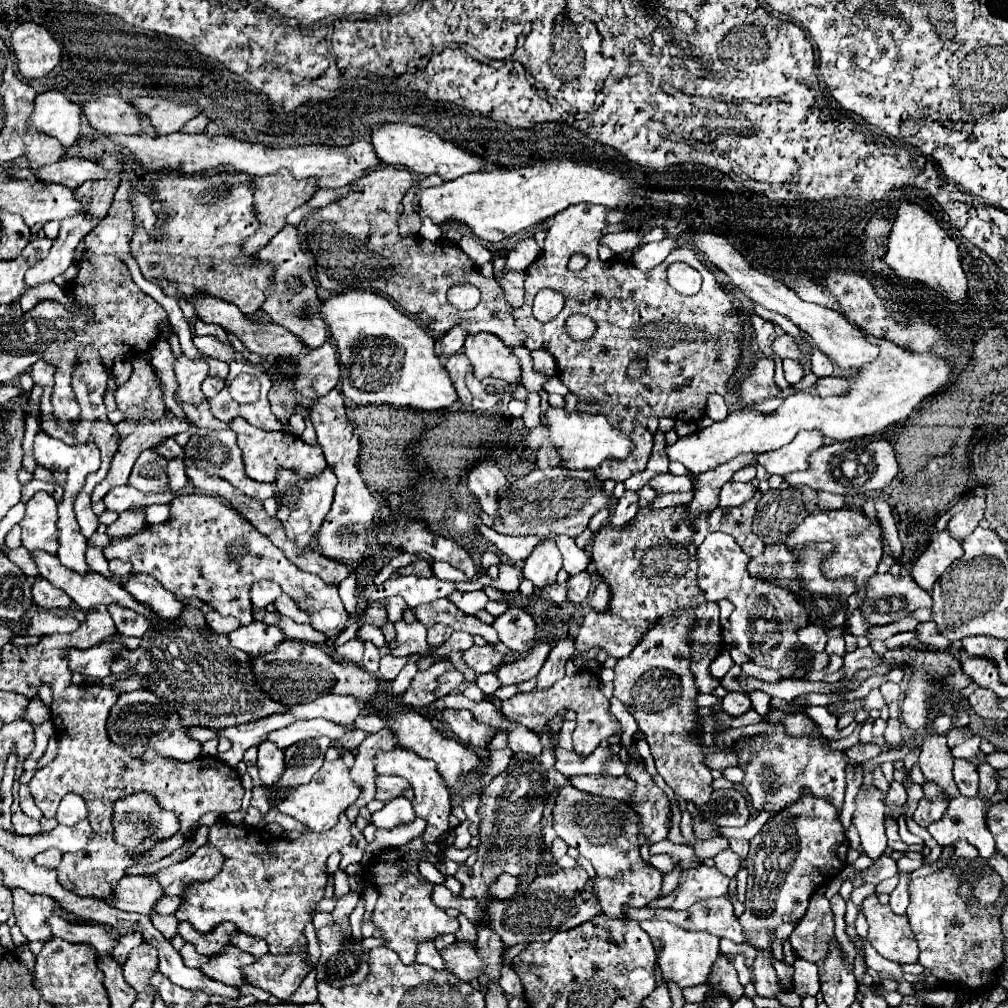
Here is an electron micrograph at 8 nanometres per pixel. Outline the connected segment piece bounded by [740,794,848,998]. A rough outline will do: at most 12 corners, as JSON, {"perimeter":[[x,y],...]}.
{"perimeter":[[806,794],[750,842],[740,926],[758,996],[772,934],[846,866],[834,806]]}

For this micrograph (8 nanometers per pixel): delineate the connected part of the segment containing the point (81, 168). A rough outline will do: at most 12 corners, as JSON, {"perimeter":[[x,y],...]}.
{"perimeter":[[64,158],[40,168],[48,184],[78,188],[104,170],[84,158]]}

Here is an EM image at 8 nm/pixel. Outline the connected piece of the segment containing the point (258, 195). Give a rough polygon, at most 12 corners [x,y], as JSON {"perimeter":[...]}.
{"perimeter":[[288,170],[252,180],[260,228],[244,242],[256,254],[284,218],[316,192]]}

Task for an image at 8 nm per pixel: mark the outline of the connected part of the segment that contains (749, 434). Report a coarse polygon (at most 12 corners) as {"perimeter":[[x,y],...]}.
{"perimeter":[[888,340],[848,394],[788,394],[668,446],[700,474],[778,450],[800,430],[836,442],[906,420],[950,382],[944,358]]}

